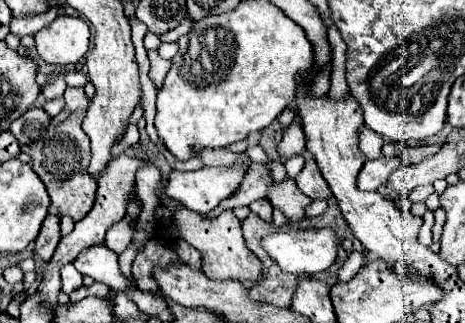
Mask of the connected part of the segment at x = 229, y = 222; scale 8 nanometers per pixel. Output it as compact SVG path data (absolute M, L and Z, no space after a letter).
M178 205L174 211L174 225L178 229L180 239L188 241L202 255L202 271L210 279L238 279L238 281L258 281L262 275L260 259L246 247L242 237L242 223L232 211L220 213L220 217L206 217L200 213L192 213Z

